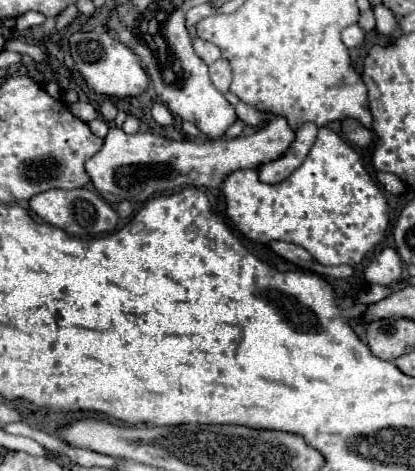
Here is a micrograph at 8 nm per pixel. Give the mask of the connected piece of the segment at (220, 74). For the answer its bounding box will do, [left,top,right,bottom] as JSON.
[210,59,232,93]

